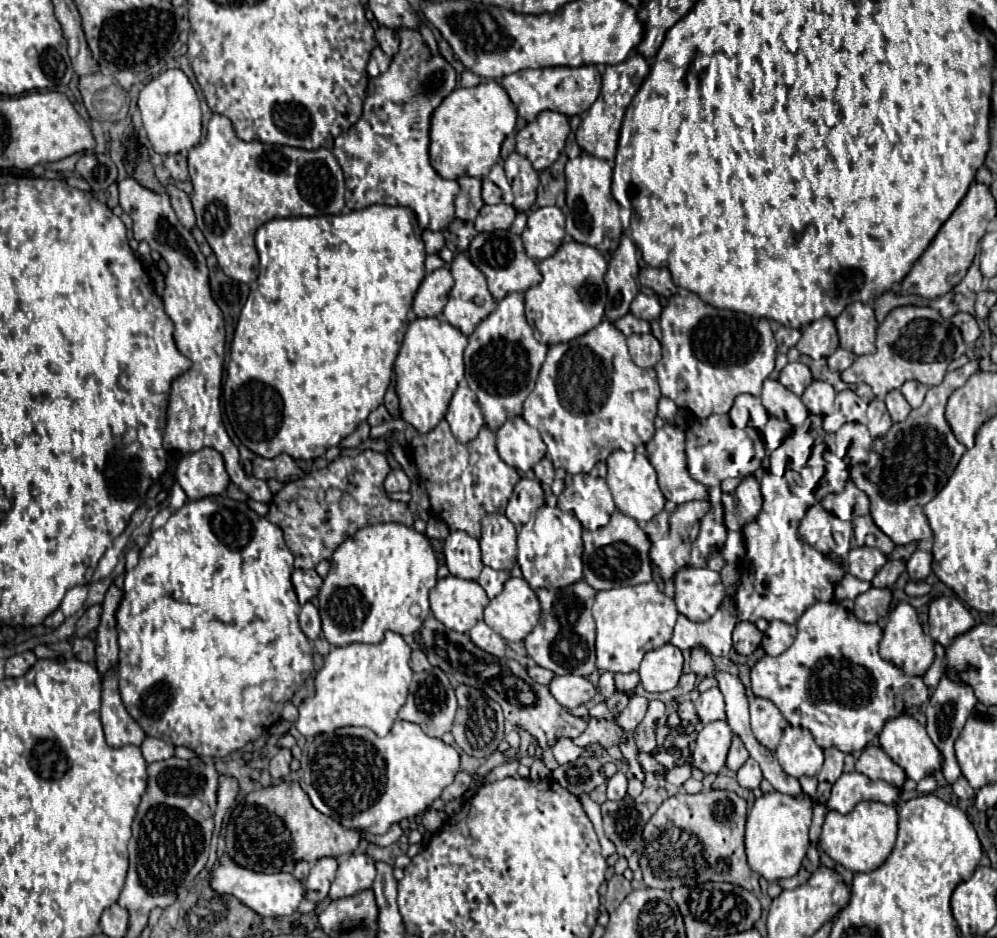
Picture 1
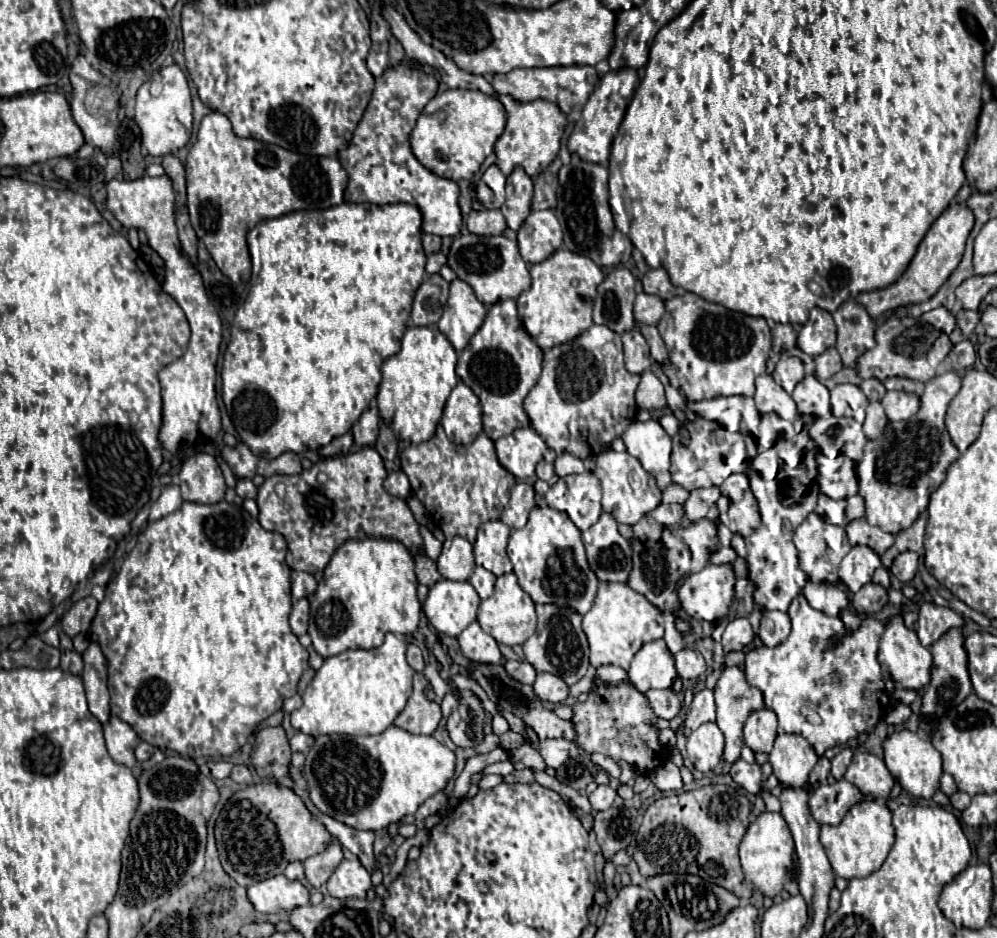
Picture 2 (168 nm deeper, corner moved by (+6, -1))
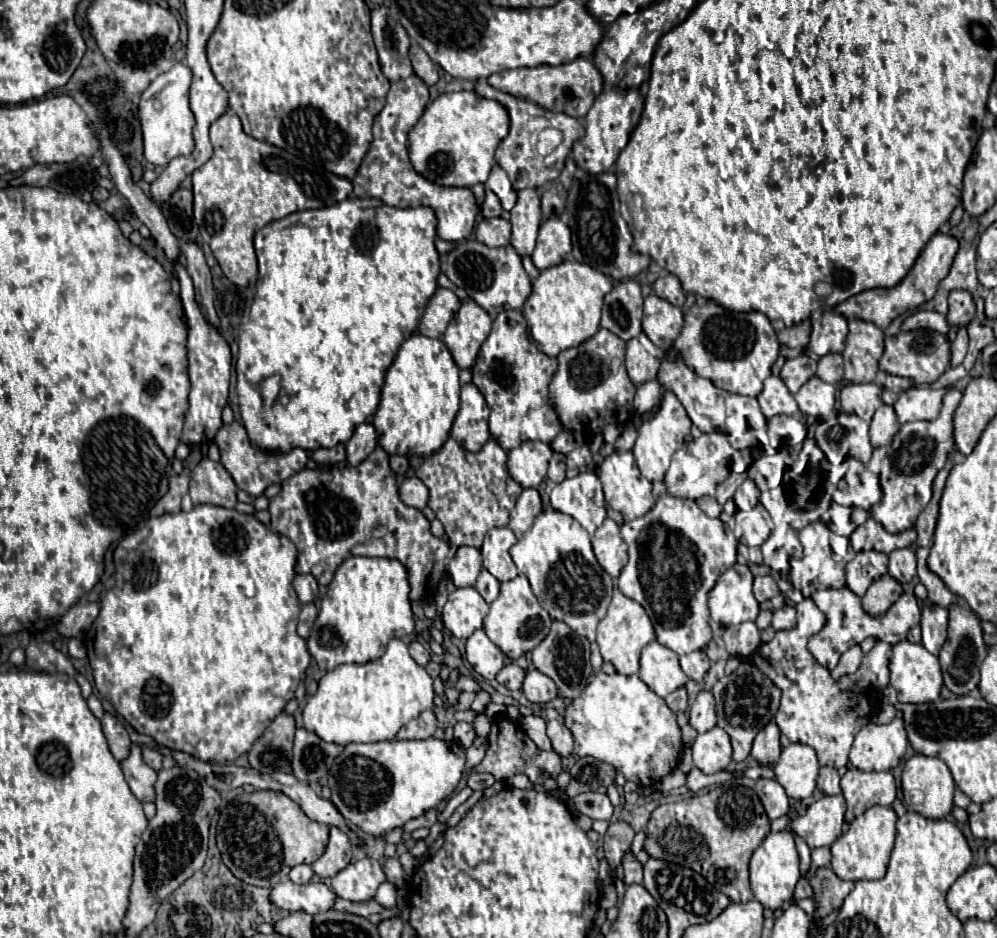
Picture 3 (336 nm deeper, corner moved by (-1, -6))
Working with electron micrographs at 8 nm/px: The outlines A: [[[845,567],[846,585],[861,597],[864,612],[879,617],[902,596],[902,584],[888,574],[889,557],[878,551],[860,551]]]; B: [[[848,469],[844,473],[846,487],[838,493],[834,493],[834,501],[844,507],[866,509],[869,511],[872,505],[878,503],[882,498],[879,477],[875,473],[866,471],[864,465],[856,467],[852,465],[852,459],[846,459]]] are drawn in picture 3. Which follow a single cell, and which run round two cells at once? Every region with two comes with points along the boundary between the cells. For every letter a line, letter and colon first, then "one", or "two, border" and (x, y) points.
A: two, border (887, 574), (883, 574), (878, 578), (865, 591), (862, 597)
B: one

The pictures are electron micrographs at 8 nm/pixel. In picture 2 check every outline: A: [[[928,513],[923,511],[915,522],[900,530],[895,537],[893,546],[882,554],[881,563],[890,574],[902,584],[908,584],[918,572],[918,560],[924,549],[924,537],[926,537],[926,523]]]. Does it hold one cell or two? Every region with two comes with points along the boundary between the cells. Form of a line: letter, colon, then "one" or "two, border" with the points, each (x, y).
A: two, border (920, 554), (906, 549), (890, 563), (889, 569)

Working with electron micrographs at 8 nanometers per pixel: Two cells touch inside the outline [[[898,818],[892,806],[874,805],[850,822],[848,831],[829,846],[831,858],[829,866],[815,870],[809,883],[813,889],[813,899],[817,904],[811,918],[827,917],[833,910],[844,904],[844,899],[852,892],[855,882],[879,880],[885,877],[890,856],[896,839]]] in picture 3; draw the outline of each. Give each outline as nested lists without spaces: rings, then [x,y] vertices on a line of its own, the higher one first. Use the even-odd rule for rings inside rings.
[[[874,805],[874,807],[866,809],[864,813],[855,817],[855,819],[850,822],[848,831],[846,831],[841,837],[838,837],[838,839],[832,843],[832,846],[829,846],[832,856],[829,866],[832,868],[832,872],[834,872],[839,879],[852,882],[883,879],[887,872],[892,850],[894,849],[894,842],[897,833],[896,822],[898,822],[898,818],[899,817],[896,816],[892,806],[880,805]]]
[[[830,866],[816,869],[809,883],[817,904],[810,916],[812,919],[820,918],[820,920],[833,910],[838,910],[855,887],[855,882],[839,879]]]

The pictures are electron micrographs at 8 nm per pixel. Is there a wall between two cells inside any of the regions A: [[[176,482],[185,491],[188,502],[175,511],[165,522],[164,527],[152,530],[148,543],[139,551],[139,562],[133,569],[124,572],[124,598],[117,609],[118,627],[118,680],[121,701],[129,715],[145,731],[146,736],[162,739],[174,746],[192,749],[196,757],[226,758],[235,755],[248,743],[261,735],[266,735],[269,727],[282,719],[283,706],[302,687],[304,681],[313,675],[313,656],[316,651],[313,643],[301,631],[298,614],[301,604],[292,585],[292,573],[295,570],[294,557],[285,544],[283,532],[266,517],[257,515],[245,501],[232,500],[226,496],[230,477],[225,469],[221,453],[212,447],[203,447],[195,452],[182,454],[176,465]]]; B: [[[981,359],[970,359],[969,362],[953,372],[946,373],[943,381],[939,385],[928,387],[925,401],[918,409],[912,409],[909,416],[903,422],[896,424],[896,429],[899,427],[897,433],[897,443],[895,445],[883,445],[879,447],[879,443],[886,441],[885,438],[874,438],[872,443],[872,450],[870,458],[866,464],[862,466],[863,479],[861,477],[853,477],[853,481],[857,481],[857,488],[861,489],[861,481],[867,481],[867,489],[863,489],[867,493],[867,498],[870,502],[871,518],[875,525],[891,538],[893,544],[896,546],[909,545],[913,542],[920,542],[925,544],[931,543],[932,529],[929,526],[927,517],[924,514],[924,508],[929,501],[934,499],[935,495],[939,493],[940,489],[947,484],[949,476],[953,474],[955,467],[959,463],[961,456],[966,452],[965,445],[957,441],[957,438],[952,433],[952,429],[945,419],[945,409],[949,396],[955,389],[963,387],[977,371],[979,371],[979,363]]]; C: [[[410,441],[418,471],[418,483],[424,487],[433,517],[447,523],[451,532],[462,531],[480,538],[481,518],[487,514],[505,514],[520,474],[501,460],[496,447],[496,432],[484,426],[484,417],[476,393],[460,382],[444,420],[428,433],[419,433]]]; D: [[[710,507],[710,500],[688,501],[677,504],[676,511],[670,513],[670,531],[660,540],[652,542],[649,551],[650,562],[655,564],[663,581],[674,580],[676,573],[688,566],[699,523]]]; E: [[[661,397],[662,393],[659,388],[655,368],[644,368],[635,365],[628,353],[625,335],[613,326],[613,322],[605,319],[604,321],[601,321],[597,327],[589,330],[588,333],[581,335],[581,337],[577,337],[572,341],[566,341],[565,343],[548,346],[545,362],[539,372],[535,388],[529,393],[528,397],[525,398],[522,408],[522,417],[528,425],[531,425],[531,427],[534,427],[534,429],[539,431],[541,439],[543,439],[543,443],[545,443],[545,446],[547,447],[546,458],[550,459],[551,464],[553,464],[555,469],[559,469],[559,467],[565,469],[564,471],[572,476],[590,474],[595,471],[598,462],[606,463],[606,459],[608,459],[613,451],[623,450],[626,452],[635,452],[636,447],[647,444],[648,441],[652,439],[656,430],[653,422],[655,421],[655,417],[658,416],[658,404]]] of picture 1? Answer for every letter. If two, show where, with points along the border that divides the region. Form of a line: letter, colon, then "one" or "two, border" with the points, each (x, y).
A: two, border (225, 496), (210, 495), (188, 500)
B: one
C: two, border (444, 420), (450, 432), (463, 443), (475, 438), (476, 434), (484, 426)
D: one
E: one

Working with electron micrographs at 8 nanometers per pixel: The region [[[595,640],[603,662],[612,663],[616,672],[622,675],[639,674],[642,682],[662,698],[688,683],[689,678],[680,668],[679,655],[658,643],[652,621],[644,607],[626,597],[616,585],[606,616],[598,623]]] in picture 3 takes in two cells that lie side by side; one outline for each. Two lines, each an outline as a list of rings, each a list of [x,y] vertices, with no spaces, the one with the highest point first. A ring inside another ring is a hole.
[[[616,585],[613,587],[612,600],[606,616],[598,623],[595,640],[603,662],[612,663],[616,672],[627,676],[638,674],[641,670],[642,650],[648,643],[657,641],[652,621],[644,607],[626,597]]]
[[[658,641],[644,647],[640,666],[638,674],[642,682],[662,698],[680,687],[685,687],[689,680],[680,668],[679,655]]]

